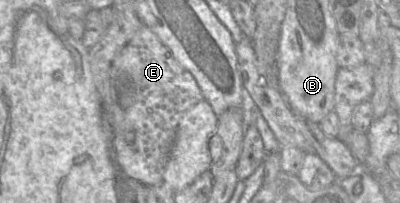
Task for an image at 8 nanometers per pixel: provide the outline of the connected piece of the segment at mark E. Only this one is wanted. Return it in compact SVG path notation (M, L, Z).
M143 25L113 59L108 81L109 91L101 99L104 120L111 131L115 161L127 177L144 186L162 183L180 119L187 110L204 99L195 78L174 59L151 29Z

